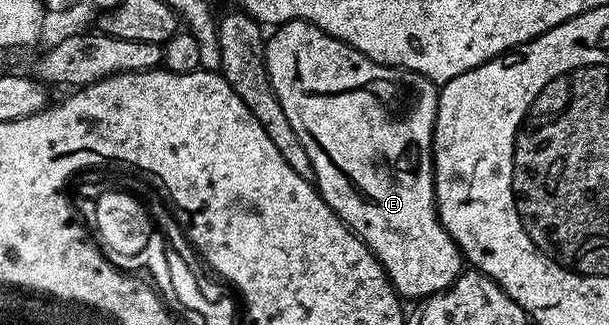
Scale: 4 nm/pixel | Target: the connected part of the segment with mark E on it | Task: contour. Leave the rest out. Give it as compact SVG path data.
M288 21L285 25L276 26L272 33L265 42L265 66L269 72L269 82L277 92L277 98L285 109L287 119L291 119L291 127L295 127L295 135L299 135L299 143L303 143L307 151L307 159L311 159L315 167L317 192L377 256L377 262L385 268L390 283L402 298L424 299L433 293L443 292L463 272L463 258L460 247L453 242L451 235L447 235L447 231L437 219L437 200L433 182L433 128L437 114L438 86L409 69L394 69L391 65L375 63L367 55L352 49L347 43L327 35L312 21Z

